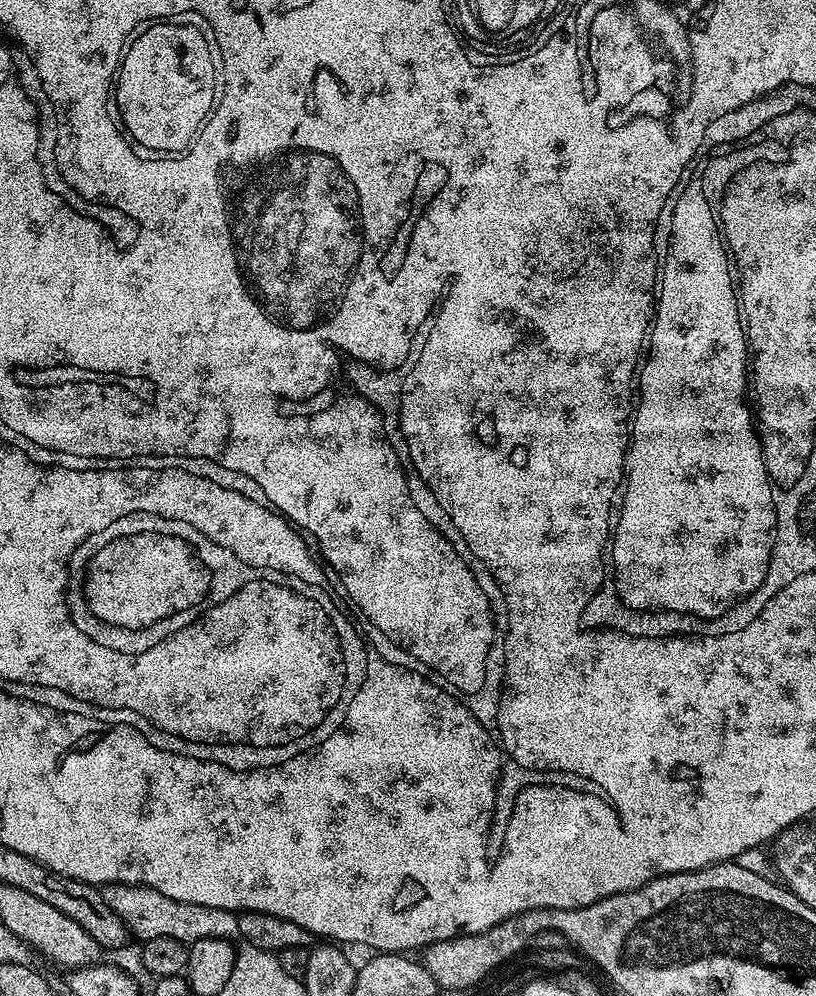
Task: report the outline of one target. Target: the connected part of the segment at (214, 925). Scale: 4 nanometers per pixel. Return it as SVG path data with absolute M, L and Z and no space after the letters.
M105 884L100 888L102 898L114 914L127 926L137 941L150 938L174 938L190 945L202 938L222 938L232 940L237 935L237 913L218 910L210 906L194 906L190 902L174 902L166 894L158 894L153 888L138 888L126 884Z

